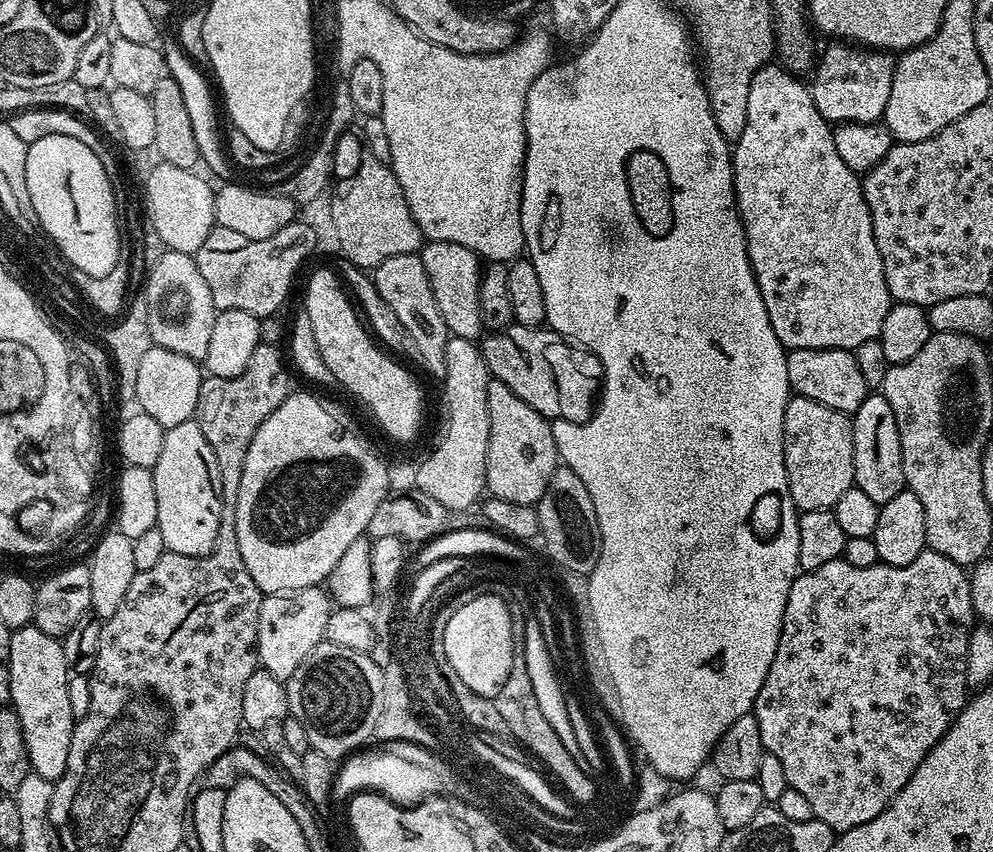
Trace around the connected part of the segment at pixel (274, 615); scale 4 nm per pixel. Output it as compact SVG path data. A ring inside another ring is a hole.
M320 586L265 595L261 599L258 614L256 654L259 667L286 682L324 640L326 618L330 618L333 607L327 591Z

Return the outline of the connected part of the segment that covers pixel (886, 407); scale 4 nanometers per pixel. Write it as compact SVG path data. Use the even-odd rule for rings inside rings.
M869 394L851 417L854 434L854 481L876 504L890 502L894 494L905 491L902 470L902 446L898 438L898 422L894 422L894 410L882 394Z

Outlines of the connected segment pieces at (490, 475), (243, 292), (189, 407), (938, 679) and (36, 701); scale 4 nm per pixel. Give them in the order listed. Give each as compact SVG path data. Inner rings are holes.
M489 379L486 406L490 410L490 442L486 454L487 491L506 502L535 505L542 498L558 466L551 423L538 410L526 406L502 382Z
M301 222L282 226L278 234L270 238L246 238L238 230L214 226L206 234L206 242L198 246L194 253L196 265L214 298L214 306L222 312L226 310L244 310L258 318L272 316L284 304L288 291L292 288L292 279L300 268L300 263L312 252L312 243L316 236Z
M153 346L146 350L146 355L138 367L136 391L141 403L139 411L150 414L150 418L154 418L154 422L158 422L166 430L195 417L202 379L202 368L197 361L182 354L174 354L174 350Z
M925 550L918 554L918 558L914 558L914 562L910 562L906 566L890 566L889 564L878 563L874 566L866 566L865 568L850 566L850 562L846 562L841 558L834 562L826 562L826 566L818 566L818 570L800 572L797 575L795 582L790 586L790 594L786 598L786 610L784 611L782 630L778 638L778 650L774 650L774 662L770 662L770 674L766 674L766 682L762 682L762 690L758 690L754 715L758 722L758 730L762 730L764 750L774 754L774 758L778 758L778 762L782 762L782 770L786 770L789 788L799 790L810 801L810 810L813 817L826 822L826 826L830 826L833 833L839 834L846 830L854 830L854 826L862 826L866 822L876 820L878 814L888 811L888 804L896 797L898 790L902 790L902 786L906 786L906 782L910 782L914 770L918 770L918 766L926 758L926 754L930 754L932 747L943 738L948 727L952 725L953 720L962 711L970 696L970 685L968 683L968 643L972 637L973 627L972 582L969 573L961 565L950 562L950 558L946 558L946 554Z
M34 626L17 628L10 638L10 652L6 665L10 674L10 694L12 695L10 704L15 709L17 718L20 719L31 771L55 782L66 770L66 758L70 754L70 738L74 727L68 695L70 673L66 666L64 645L57 637L46 634Z

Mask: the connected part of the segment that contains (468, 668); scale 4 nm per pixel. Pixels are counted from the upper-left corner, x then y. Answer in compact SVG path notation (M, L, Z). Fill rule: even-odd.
M473 595L472 600L451 609L447 617L444 649L450 666L470 686L470 690L479 696L494 698L510 674L510 654L514 654L514 645L510 639L510 610L508 600L496 596Z

